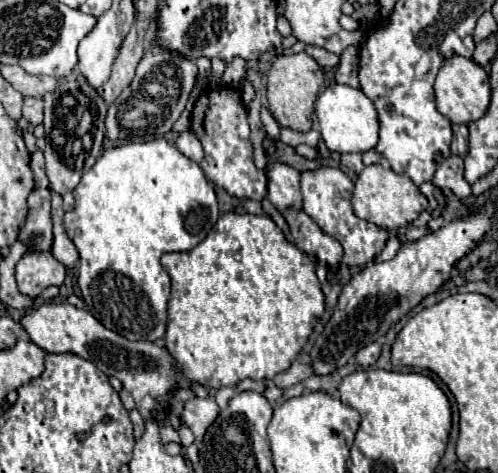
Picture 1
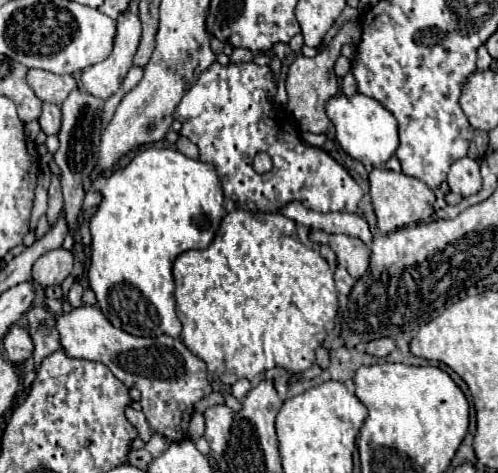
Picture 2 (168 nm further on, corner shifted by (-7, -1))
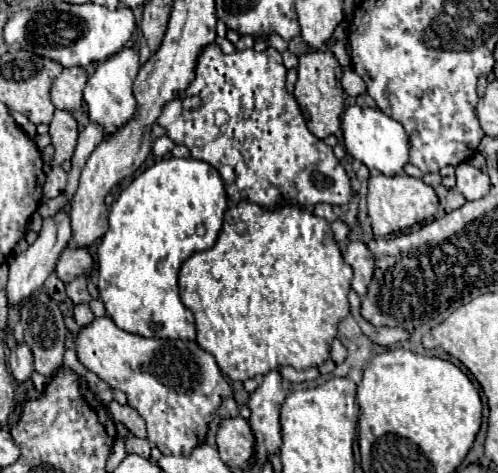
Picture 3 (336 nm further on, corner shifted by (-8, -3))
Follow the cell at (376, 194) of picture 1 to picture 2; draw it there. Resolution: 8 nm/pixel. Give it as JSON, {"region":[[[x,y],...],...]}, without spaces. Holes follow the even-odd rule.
{"region":[[[373,169],[369,173],[369,183],[371,183],[371,199],[375,205],[375,215],[377,215],[377,229],[381,233],[391,233],[395,229],[401,229],[411,223],[425,221],[433,215],[433,203],[435,203],[435,193],[423,185],[423,181],[415,177],[407,177],[403,173],[395,173],[389,169]]]}

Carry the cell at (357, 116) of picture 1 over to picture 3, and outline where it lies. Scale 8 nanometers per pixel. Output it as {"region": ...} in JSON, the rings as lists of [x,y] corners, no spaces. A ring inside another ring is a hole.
{"region":[[[350,105],[342,113],[342,133],[346,151],[362,161],[370,171],[380,171],[384,175],[396,175],[402,171],[404,163],[408,163],[408,137],[400,123],[392,117],[384,115],[380,109]]]}

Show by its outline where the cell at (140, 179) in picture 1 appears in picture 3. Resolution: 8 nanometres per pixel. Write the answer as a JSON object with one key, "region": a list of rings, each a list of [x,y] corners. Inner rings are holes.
{"region":[[[162,157],[146,171],[142,171],[112,203],[110,207],[110,229],[102,237],[98,245],[98,291],[100,301],[106,307],[110,319],[124,331],[136,333],[142,337],[158,337],[158,339],[196,339],[194,317],[182,305],[178,295],[178,271],[182,261],[186,261],[192,253],[206,251],[214,247],[218,231],[222,227],[224,211],[228,207],[224,181],[220,173],[196,159],[178,159],[178,157]]]}

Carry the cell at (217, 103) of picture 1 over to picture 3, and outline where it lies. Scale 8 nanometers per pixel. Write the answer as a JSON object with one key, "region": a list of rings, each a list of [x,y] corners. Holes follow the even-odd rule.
{"region":[[[216,43],[204,47],[196,65],[196,79],[184,91],[184,97],[192,97],[198,93],[202,105],[198,109],[184,109],[182,99],[170,101],[158,123],[166,129],[166,135],[180,145],[186,145],[194,159],[206,161],[216,167],[224,179],[226,195],[232,205],[238,205],[240,199],[260,205],[262,209],[278,209],[284,203],[292,203],[296,207],[312,207],[316,203],[328,205],[346,205],[352,201],[350,179],[334,157],[332,149],[314,137],[306,121],[300,113],[300,107],[286,91],[286,67],[282,65],[282,57],[274,49],[266,49],[264,53],[256,53],[254,49],[234,51],[232,55],[224,55]]]}

